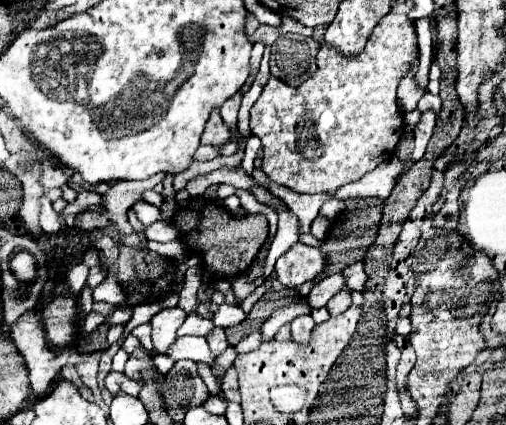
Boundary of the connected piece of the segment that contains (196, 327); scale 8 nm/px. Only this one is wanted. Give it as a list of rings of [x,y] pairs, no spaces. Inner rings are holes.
[[[197,313],[195,315],[189,315],[185,319],[185,323],[178,329],[178,337],[185,335],[203,336],[206,337],[209,332],[214,328],[214,324],[211,319],[199,317]]]

